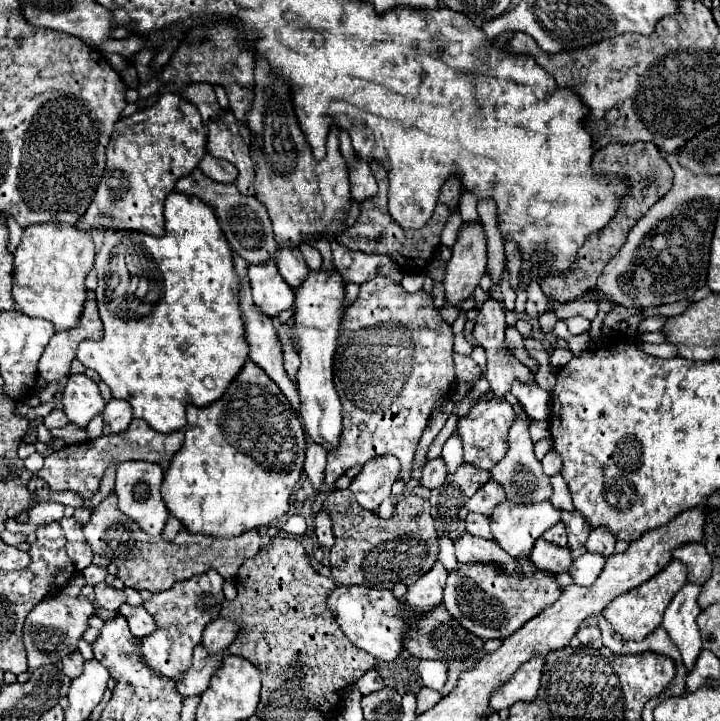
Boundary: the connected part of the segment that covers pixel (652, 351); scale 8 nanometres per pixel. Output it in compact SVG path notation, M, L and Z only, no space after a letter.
M667 342L661 344L644 343L642 349L645 353L659 358L671 358L677 355L677 346Z

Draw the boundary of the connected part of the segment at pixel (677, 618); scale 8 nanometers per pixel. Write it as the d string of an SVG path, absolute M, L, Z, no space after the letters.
M687 583L669 603L665 617L663 617L663 629L667 631L669 639L675 643L675 647L681 653L683 665L687 673L693 669L697 655L701 653L701 633L697 627L697 615L701 613L697 605L701 587Z

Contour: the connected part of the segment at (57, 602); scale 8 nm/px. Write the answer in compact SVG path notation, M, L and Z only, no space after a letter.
M67 593L59 595L49 595L45 597L33 613L25 619L23 625L23 641L27 647L27 659L29 659L29 669L37 669L47 663L57 663L69 653L77 651L77 643L87 631L87 621L89 617L95 615L95 605L87 597L69 597Z

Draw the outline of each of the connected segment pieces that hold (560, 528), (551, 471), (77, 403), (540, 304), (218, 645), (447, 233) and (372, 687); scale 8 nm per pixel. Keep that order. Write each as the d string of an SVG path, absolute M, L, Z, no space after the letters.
M561 521L557 525L553 525L551 529L547 529L543 533L543 539L557 545L557 547L567 547L567 537L565 537L565 525L561 525Z
M555 451L547 453L541 463L543 463L543 471L545 471L549 477L561 473L561 469L563 469L563 461L561 461L561 457L559 457Z
M69 375L67 387L63 391L63 411L69 421L77 427L87 427L87 423L103 413L105 401L93 383L85 375Z
M533 277L533 281L531 281L531 285L529 285L529 289L527 289L527 315L531 317L531 319L537 319L539 315L543 315L545 311L547 311L547 305L549 305L549 299L547 299L547 295L541 291L541 287L537 285L537 281L535 281L535 277Z
M217 617L215 621L209 621L209 627L205 627L201 645L209 653L219 653L219 651L223 651L225 647L229 647L235 641L239 631L241 631L241 625L237 621Z
M457 211L457 213L453 213L453 217L449 217L449 221L447 221L445 229L443 229L441 245L445 245L445 247L451 249L451 247L455 245L455 241L457 241L459 229L461 229L461 215L459 215L459 211Z
M369 671L369 673L365 673L355 685L357 685L357 689L359 689L363 695L369 695L369 693L379 691L379 689L385 687L385 683L383 683L383 679L379 677L377 671Z

